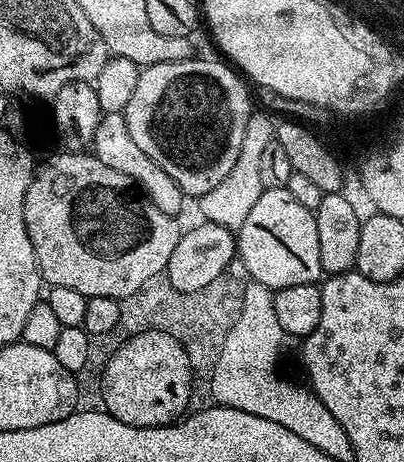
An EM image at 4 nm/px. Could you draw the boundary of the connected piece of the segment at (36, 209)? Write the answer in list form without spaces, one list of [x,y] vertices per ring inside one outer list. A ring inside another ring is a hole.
[[[61,150],[44,164],[39,164],[33,174],[32,184],[24,198],[24,220],[30,245],[34,245],[34,257],[38,261],[41,280],[48,287],[62,285],[65,289],[78,289],[78,293],[94,297],[114,297],[122,300],[140,289],[155,274],[168,270],[170,253],[178,245],[182,234],[179,218],[167,215],[158,205],[145,202],[144,215],[140,203],[132,196],[134,184],[118,169],[102,165],[95,154]]]

